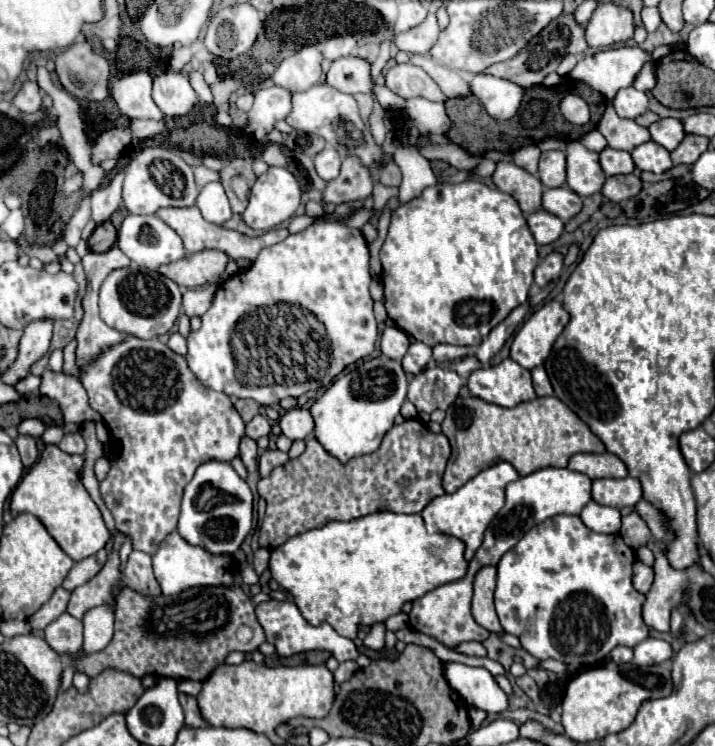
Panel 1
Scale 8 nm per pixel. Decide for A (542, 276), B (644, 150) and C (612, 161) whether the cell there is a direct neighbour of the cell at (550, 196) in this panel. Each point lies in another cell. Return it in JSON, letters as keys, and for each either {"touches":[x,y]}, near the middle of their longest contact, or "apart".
{"A":"apart","B":"apart","C":"apart"}

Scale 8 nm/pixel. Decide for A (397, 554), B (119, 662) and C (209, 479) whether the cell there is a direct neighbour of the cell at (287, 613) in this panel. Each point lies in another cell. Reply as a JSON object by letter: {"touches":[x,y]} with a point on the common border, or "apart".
{"A":{"touches":[320,623]},"B":{"touches":[259,623]},"C":"apart"}

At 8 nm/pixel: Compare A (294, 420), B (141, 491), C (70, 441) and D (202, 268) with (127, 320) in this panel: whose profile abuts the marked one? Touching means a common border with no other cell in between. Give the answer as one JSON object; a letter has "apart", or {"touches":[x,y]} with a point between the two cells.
{"A":"apart","B":{"touches":[140,337]},"C":"apart","D":{"touches":[170,278]}}

